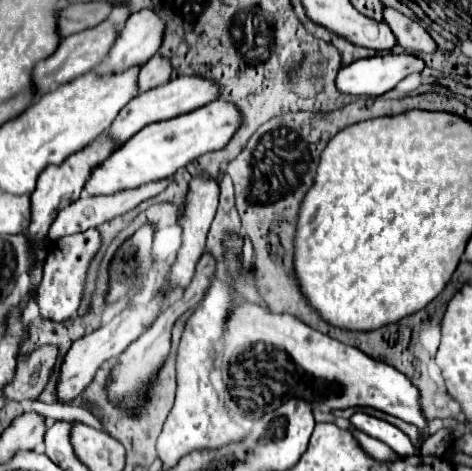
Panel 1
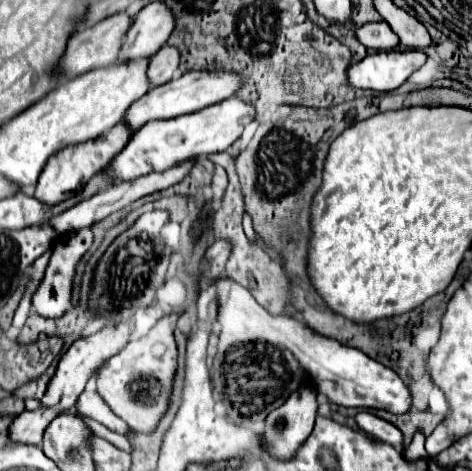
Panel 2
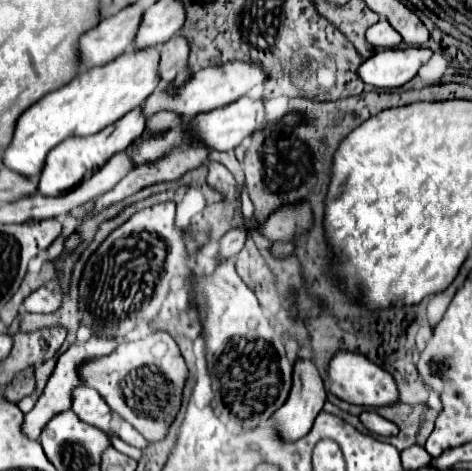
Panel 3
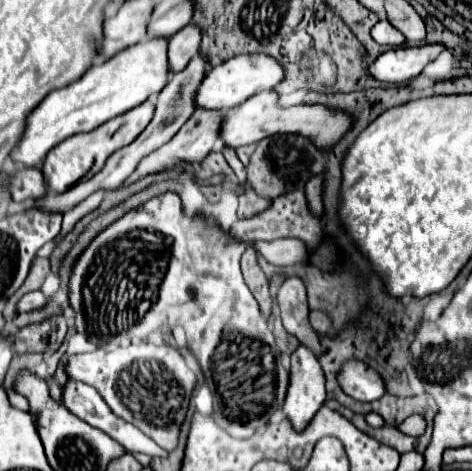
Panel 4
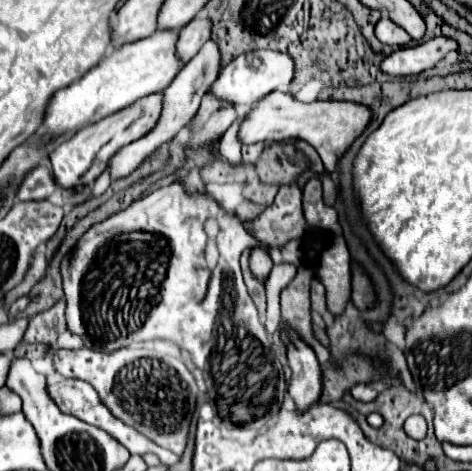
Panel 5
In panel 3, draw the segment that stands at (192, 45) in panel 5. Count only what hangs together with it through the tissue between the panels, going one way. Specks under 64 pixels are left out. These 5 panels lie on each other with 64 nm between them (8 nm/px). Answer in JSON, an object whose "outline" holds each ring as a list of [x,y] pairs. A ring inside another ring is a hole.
{"outline":[[[174,36],[172,40],[164,42],[160,46],[160,64],[158,64],[158,76],[162,86],[170,84],[172,78],[186,66],[188,60],[188,42],[180,36]]]}

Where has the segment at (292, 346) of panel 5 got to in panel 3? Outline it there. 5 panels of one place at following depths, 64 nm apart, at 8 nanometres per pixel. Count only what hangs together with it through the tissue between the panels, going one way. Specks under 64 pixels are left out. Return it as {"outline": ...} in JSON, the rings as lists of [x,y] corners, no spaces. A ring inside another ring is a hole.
{"outline":[[[298,358],[298,360],[296,360],[296,366],[294,366],[294,384],[292,384],[290,396],[288,396],[286,404],[284,404],[282,408],[278,408],[278,410],[272,414],[274,430],[278,432],[278,436],[280,436],[284,442],[294,442],[294,440],[306,436],[306,434],[310,432],[312,424],[314,424],[314,418],[316,418],[318,412],[322,410],[324,400],[326,400],[326,390],[324,390],[324,382],[322,382],[320,372],[318,372],[316,366],[312,364],[312,360],[308,360],[308,358]]]}

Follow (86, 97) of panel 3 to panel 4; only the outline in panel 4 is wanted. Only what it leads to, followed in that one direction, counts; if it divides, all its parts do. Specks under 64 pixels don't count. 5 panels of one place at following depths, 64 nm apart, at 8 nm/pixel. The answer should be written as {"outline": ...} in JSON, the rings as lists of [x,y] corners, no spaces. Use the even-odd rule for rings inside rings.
{"outline":[[[150,38],[140,44],[134,44],[106,62],[90,66],[84,76],[64,88],[52,90],[26,118],[24,132],[20,142],[10,152],[10,160],[14,164],[22,164],[26,168],[38,166],[44,156],[68,136],[78,132],[92,132],[100,124],[120,116],[148,98],[158,96],[158,92],[168,82],[168,62],[166,62],[166,42],[160,38]]]}

